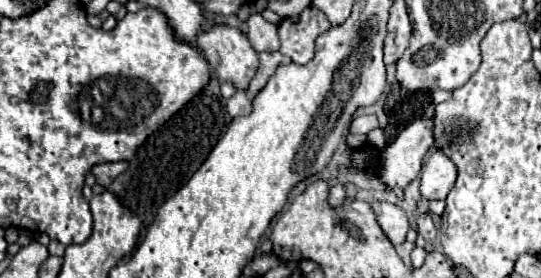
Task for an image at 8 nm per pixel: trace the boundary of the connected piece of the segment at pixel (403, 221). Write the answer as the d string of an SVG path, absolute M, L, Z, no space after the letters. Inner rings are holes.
M386 201L372 203L372 209L376 213L376 219L378 219L382 231L390 239L390 243L392 245L402 245L406 241L406 233L410 231L408 213L402 207L386 203Z

